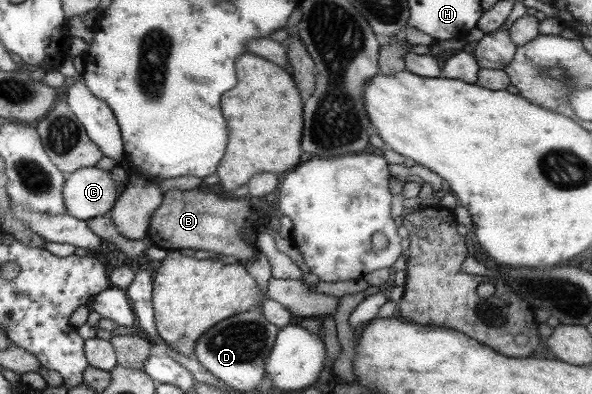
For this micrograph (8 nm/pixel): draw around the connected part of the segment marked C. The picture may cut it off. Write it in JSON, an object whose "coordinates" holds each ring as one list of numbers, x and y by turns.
{"coordinates":[[95,166,72,171,62,185,64,210,76,220,87,221,108,214,117,195,110,171]]}

